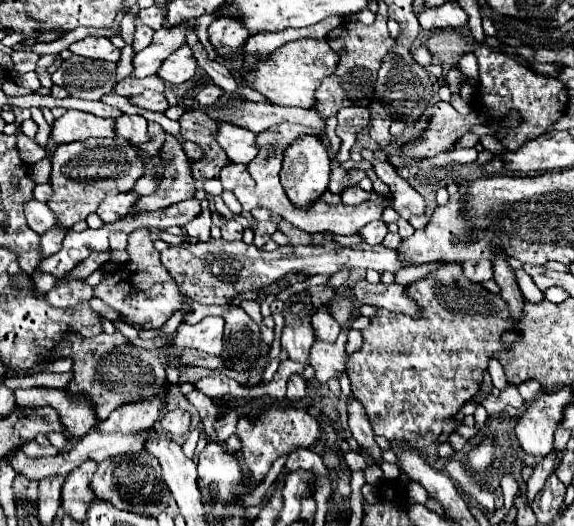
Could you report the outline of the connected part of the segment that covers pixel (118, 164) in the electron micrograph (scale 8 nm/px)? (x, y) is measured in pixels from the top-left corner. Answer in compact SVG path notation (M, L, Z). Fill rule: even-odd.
M111 137L111 139L85 139L59 145L51 157L49 185L53 189L53 195L47 201L49 209L57 217L57 227L41 235L43 255L45 257L55 255L65 239L65 233L71 229L73 223L87 219L89 213L95 213L99 203L107 195L133 189L135 181L143 177L143 173L145 173L145 159L137 153L137 149L129 141L117 141L115 137ZM101 163L107 163L105 167L107 173L111 163L111 177L101 177Z

